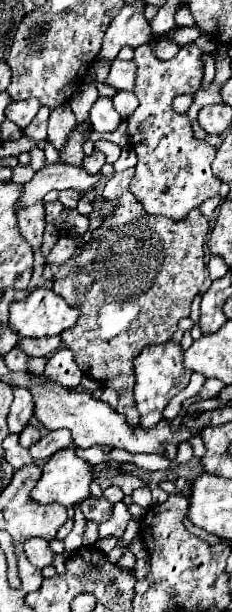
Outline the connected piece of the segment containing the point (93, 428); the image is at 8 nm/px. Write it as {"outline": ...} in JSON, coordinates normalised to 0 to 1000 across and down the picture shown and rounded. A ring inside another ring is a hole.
{"outline":[[[185,616],[185,623],[203,626],[194,632],[159,632],[159,629],[134,632],[142,655],[151,655],[151,678],[220,704],[228,701],[297,701],[315,708],[323,727],[349,730],[349,734],[478,730],[478,734],[539,734],[556,740],[677,740],[677,743],[703,743],[711,727],[780,727],[789,721],[815,721],[832,711],[858,711],[858,708],[841,708],[841,704],[823,704],[806,698],[806,691],[849,681],[849,678],[832,678],[815,672],[789,675],[763,701],[746,701],[746,688],[720,688],[720,685],[685,688],[651,701],[616,701],[608,694],[565,698],[539,688],[539,681],[522,681],[522,675],[478,668],[470,658],[401,652],[366,639],[280,636],[280,632],[246,629],[246,626],[228,626],[203,616]]]}

